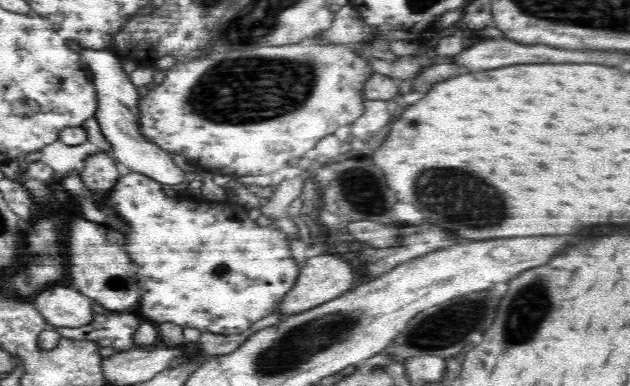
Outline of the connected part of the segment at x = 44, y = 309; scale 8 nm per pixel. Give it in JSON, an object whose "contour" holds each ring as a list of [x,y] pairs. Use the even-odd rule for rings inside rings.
{"contour":[[[52,286],[48,290],[40,291],[33,303],[47,321],[47,325],[58,329],[86,326],[94,314],[93,300],[68,286]]]}

